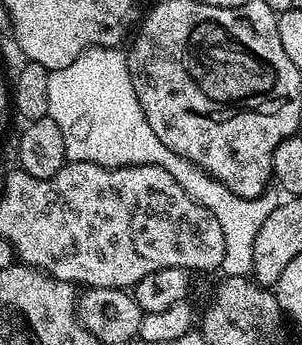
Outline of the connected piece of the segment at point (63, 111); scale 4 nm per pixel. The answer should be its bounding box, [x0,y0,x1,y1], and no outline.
[48,45,279,277]

